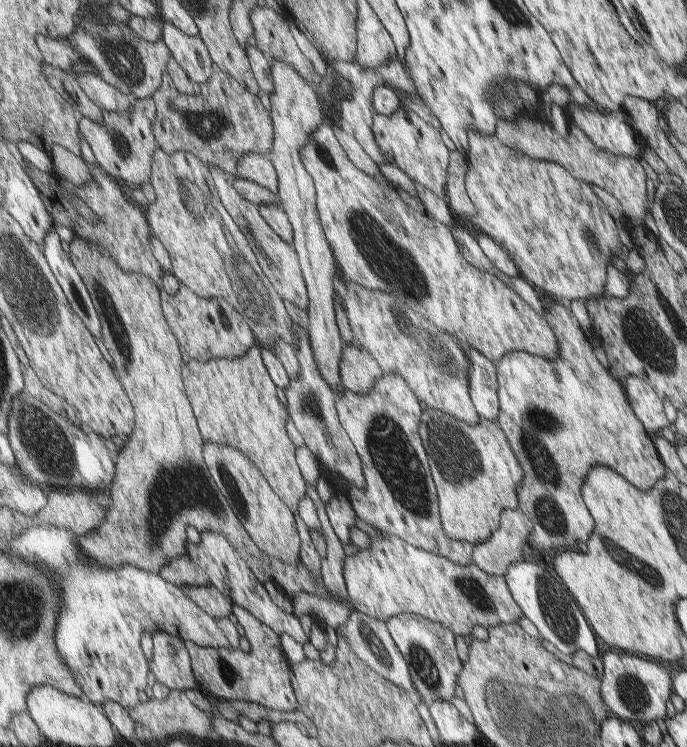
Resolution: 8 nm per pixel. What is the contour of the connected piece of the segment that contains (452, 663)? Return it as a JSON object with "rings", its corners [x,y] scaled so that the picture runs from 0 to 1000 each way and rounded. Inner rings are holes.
{"rings":[[[597,821],[572,825],[560,834],[579,870],[591,884],[597,908],[608,929],[613,929],[613,938],[626,944],[635,937],[658,937],[664,932],[662,921],[667,918],[667,905],[674,893],[664,876],[665,865],[661,865],[661,859],[665,857],[661,857],[659,842]]]}

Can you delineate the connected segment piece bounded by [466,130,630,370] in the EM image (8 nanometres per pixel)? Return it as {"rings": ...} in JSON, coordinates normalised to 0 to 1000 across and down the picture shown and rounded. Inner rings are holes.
{"rings":[[[683,177],[683,194],[678,203],[678,213],[681,220],[681,233],[678,233],[678,254],[684,268],[690,272],[693,286],[687,292],[681,292],[687,300],[687,309],[694,312],[705,312],[713,316],[719,324],[723,324],[737,337],[742,345],[754,356],[758,368],[779,386],[792,395],[806,398],[818,404],[841,428],[850,447],[862,461],[865,473],[870,483],[879,493],[886,494],[888,486],[879,466],[876,466],[876,455],[865,444],[865,431],[862,423],[854,420],[853,406],[859,399],[869,398],[891,398],[891,399],[911,399],[916,392],[917,372],[914,372],[914,360],[910,364],[894,357],[894,351],[900,351],[900,345],[905,345],[905,340],[911,340],[911,324],[905,324],[908,316],[905,297],[900,297],[900,292],[892,292],[891,286],[878,274],[873,265],[862,256],[857,245],[847,246],[847,260],[853,270],[862,270],[862,281],[865,281],[865,295],[868,295],[868,321],[873,327],[873,332],[862,332],[862,324],[853,319],[850,313],[850,303],[836,292],[833,284],[818,284],[812,278],[818,276],[798,276],[792,273],[792,265],[780,265],[777,273],[742,273],[742,212],[766,212],[767,207],[760,207],[755,203],[742,201],[739,195],[734,195],[725,182],[715,179],[702,179],[702,177]],[[707,246],[716,246],[716,252],[710,252]]]}

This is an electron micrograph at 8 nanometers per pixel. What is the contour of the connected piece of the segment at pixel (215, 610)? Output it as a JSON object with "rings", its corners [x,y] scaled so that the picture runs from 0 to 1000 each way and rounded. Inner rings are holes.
{"rings":[[[268,784],[266,787],[294,815],[300,817],[303,822],[307,822],[313,829],[319,830],[326,826],[335,825],[341,821],[342,807],[336,798],[329,798],[320,793],[320,790],[311,784]]]}

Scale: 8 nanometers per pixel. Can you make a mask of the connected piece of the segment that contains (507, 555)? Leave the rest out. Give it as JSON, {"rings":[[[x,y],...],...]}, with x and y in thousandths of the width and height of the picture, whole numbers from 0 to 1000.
{"rings":[[[735,681],[729,707],[707,726],[689,730],[689,752],[710,768],[738,768],[739,760],[763,750],[763,731],[771,730],[777,701],[757,681]]]}

